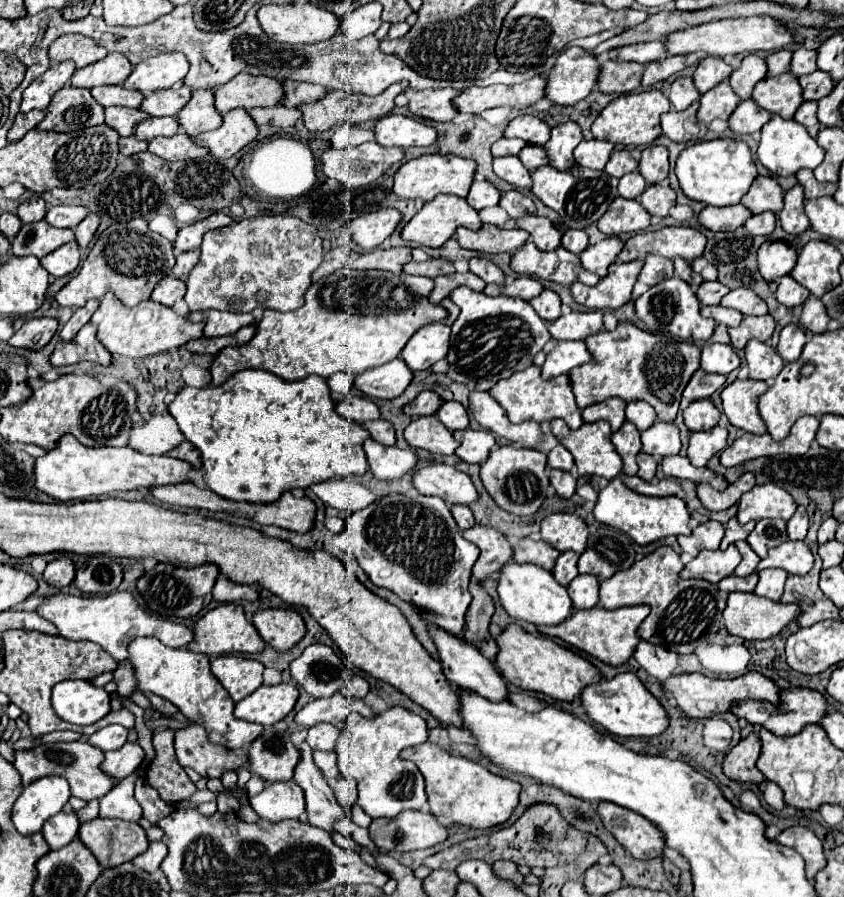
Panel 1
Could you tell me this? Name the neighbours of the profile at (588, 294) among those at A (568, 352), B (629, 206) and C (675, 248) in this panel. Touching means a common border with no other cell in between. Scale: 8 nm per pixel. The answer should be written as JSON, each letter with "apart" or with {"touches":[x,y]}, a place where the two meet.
{"A":"apart","B":"apart","C":{"touches":[629,261]}}

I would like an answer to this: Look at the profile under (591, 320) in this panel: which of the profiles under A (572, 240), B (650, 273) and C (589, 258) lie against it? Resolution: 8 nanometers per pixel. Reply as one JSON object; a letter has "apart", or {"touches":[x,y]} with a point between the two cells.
{"A":"apart","B":"apart","C":"apart"}

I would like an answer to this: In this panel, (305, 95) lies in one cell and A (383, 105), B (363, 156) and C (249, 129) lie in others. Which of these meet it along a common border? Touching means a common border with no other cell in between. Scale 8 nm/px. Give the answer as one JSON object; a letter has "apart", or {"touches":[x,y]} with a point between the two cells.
{"A":{"touches":[312,101]},"B":"apart","C":"apart"}

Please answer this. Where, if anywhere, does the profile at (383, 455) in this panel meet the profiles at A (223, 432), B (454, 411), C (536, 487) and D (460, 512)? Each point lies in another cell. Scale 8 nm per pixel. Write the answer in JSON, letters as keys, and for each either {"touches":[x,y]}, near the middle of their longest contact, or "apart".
{"A":{"touches":[364,451]},"B":"apart","C":"apart","D":"apart"}

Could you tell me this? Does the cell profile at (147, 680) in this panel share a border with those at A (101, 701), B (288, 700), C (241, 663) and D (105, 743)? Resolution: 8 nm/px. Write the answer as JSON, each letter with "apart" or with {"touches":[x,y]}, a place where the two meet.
{"A":"apart","B":{"touches":[245,720]},"C":{"touches":[219,681]},"D":"apart"}

